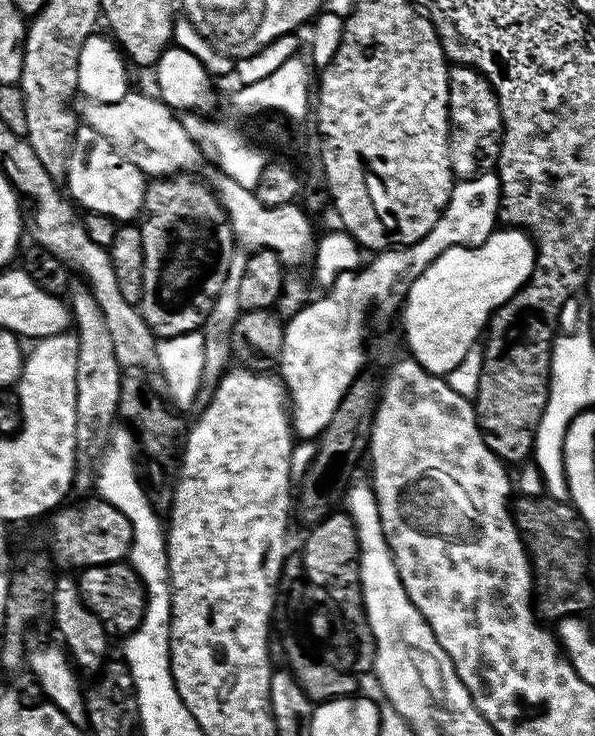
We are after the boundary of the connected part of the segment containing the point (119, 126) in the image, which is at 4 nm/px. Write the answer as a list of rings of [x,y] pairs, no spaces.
[[[132,90],[116,103],[96,103],[89,99],[82,103],[83,123],[102,134],[146,176],[159,178],[190,172],[202,160],[203,149],[186,134],[183,121],[175,117],[175,111],[157,97]]]

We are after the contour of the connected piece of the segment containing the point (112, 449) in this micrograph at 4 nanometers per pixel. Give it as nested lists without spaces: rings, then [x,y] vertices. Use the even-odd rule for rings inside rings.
[[[131,435],[111,437],[110,443],[104,450],[96,465],[96,479],[94,488],[99,499],[110,502],[126,518],[130,518],[132,527],[132,549],[126,560],[138,574],[144,587],[144,617],[136,629],[123,637],[128,648],[160,648],[160,652],[167,654],[172,645],[172,583],[168,569],[168,542],[166,528],[162,523],[152,503],[148,500],[146,488],[140,485],[136,477],[136,464],[132,461],[134,440]]]

